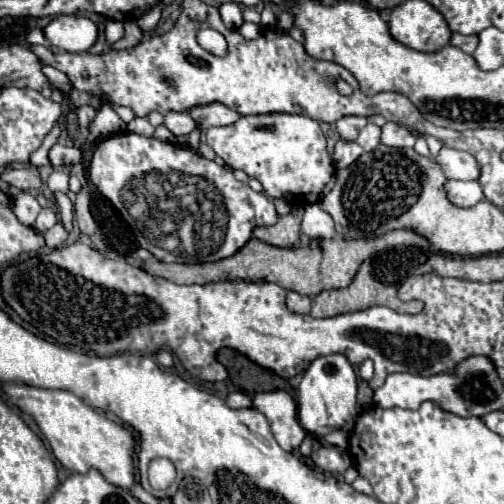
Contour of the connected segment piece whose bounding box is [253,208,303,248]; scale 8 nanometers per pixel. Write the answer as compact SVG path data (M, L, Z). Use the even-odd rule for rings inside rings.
M293 208L287 216L281 216L277 220L277 224L253 230L253 236L265 244L271 244L271 246L295 248L299 242L301 218L303 218L303 208Z

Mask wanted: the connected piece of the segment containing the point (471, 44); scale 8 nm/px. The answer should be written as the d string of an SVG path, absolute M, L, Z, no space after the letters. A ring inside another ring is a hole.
M455 32L455 34L451 36L451 44L457 46L457 48L461 48L461 50L467 52L467 54L473 54L473 52L475 52L477 42L479 42L479 38L477 38L475 34L465 36L465 34L457 34L457 32Z

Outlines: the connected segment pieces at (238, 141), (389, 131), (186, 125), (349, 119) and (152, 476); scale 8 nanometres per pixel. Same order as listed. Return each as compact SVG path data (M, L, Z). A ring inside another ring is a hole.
M303 114L241 116L235 124L209 128L207 144L235 170L257 178L271 198L291 198L291 206L319 202L334 187L337 175L319 122Z
M385 124L383 126L383 134L381 134L381 142L385 146L399 148L399 128L395 124Z
M169 112L165 114L165 126L175 136L187 136L197 128L197 122L189 116L189 112Z
M345 116L345 118L341 118L335 126L337 126L337 132L339 132L341 140L353 142L353 140L357 140L359 130L361 130L367 122L369 122L369 120L367 120L367 118L361 118L361 116Z
M159 458L153 460L153 464L157 464L157 466L149 464L149 482L151 482L151 486L155 490L165 490L175 482L175 466L173 466L173 462L167 460L167 458L161 458L161 460ZM161 460L165 460L165 462L161 462ZM169 462L171 462L171 466L169 466Z

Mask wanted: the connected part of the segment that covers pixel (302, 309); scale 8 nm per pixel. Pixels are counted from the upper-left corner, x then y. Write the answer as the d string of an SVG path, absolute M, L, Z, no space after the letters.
M287 292L287 308L293 312L299 312L299 314L307 314L311 308L311 300L297 292Z

